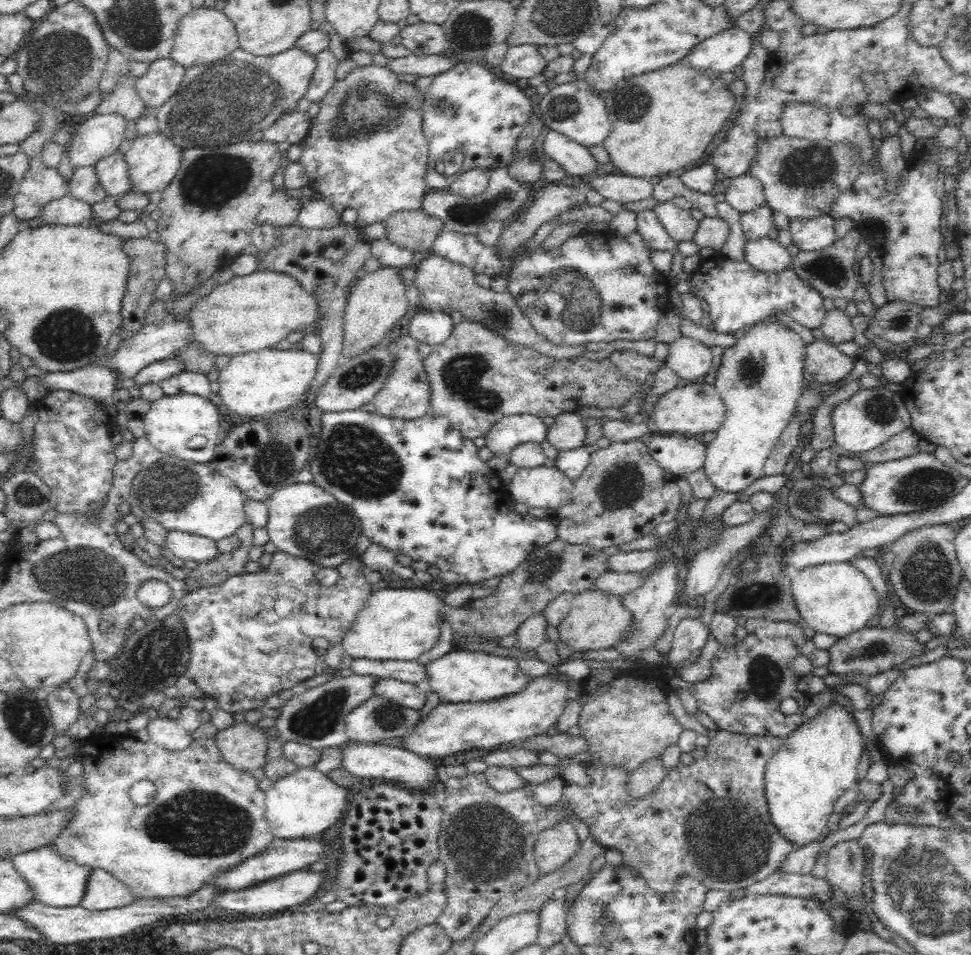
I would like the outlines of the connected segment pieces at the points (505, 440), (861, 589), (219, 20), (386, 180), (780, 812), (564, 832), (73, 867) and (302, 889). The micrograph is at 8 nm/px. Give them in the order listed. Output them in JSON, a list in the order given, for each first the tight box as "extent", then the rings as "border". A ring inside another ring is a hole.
[{"extent":[485,413,547,458],"border":[[[528,413],[504,416],[485,434],[485,446],[495,456],[508,458],[510,452],[520,444],[542,443],[547,430],[542,418]]]},{"extent":[791,561,879,639],"border":[[[850,561],[807,566],[791,578],[791,587],[796,609],[798,609],[799,615],[803,617],[805,629],[809,634],[820,633],[832,635],[838,639],[844,638],[852,632],[864,629],[868,620],[871,620],[879,612],[878,597],[872,583],[864,573],[850,564]]]},{"extent":[169,6,238,68],"border":[[[202,6],[193,8],[180,19],[178,30],[174,35],[174,46],[169,57],[186,68],[198,67],[224,58],[238,48],[238,35],[233,22],[222,10]]]},{"extent":[299,65,429,226],"border":[[[356,65],[343,78],[336,79],[332,88],[321,98],[319,102],[320,111],[312,119],[308,133],[299,144],[302,147],[302,157],[299,164],[304,166],[305,175],[309,182],[309,187],[323,196],[334,211],[341,214],[345,209],[354,209],[358,213],[357,226],[368,226],[375,223],[384,223],[386,218],[392,214],[404,210],[421,210],[422,198],[428,192],[425,182],[429,162],[429,145],[422,132],[422,104],[424,102],[424,89],[418,89],[414,83],[402,82],[396,77],[397,73],[392,72],[387,66],[358,66]]]},{"extent":[764,702,864,846],"border":[[[832,702],[787,737],[765,768],[764,786],[773,824],[788,842],[798,846],[818,841],[836,800],[856,786],[864,737],[850,708]]]},{"extent":[534,820,580,874],"border":[[[567,820],[543,830],[534,847],[534,858],[541,874],[562,868],[577,853],[580,845],[575,826]]]},{"extent":[11,846,94,908],"border":[[[49,846],[12,855],[11,859],[14,868],[32,889],[34,899],[46,906],[58,908],[80,906],[88,882],[88,875],[94,869],[64,858]]]},{"extent":[216,869,326,916],"border":[[[307,869],[297,870],[242,890],[226,889],[216,898],[216,907],[232,912],[248,912],[248,914],[266,914],[266,912],[270,912],[270,916],[280,914],[286,908],[294,908],[294,906],[301,905],[308,902],[310,898],[314,898],[314,894],[324,880],[326,880],[326,876],[323,876],[322,872],[318,873]]]}]

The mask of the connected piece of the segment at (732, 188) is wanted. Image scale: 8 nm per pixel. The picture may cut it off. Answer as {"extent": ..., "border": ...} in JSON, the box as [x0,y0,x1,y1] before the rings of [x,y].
{"extent":[725,174,767,214],"border":[[[749,174],[734,178],[725,190],[726,201],[741,214],[767,205],[762,184]]]}

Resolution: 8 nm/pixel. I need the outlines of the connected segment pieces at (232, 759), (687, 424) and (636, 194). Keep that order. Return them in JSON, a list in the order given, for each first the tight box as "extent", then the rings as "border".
[{"extent":[213,722,272,772],"border":[[[235,722],[232,726],[219,730],[213,739],[228,765],[238,771],[250,772],[268,764],[266,750],[270,735],[272,733],[264,731],[264,728],[246,722]]]},{"extent":[648,381,726,436],"border":[[[702,381],[680,383],[664,393],[655,403],[653,416],[648,424],[653,434],[702,436],[704,432],[719,430],[726,419],[726,405],[715,385]]]},{"extent":[588,174,654,204],"border":[[[624,174],[596,176],[588,182],[588,187],[605,200],[623,204],[652,198],[651,194],[654,192],[654,186],[650,180]]]}]

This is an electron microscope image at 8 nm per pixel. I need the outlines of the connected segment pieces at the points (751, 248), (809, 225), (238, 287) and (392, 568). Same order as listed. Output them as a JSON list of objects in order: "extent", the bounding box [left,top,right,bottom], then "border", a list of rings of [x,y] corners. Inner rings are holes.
[{"extent":[744,236,791,273],"border":[[[767,236],[744,238],[744,260],[756,271],[782,273],[791,266],[791,256],[778,239]]]},{"extent":[789,215,838,251],"border":[[[828,215],[810,220],[792,220],[789,231],[792,242],[800,251],[821,251],[833,245],[838,239],[834,230],[836,221]]]},{"extent":[189,268,319,356],"border":[[[264,268],[256,269],[256,272],[248,276],[234,276],[226,284],[216,286],[208,296],[197,301],[189,312],[193,340],[203,346],[204,350],[215,356],[224,354],[234,356],[257,351],[263,348],[276,347],[277,343],[285,339],[290,332],[300,330],[308,331],[319,317],[316,296],[300,287],[300,283],[294,277]]]},{"extent":[360,542,414,582],"border":[[[372,542],[360,557],[369,570],[377,570],[385,582],[390,580],[410,580],[414,578],[412,567],[403,566],[396,560],[397,554],[388,548]]]}]

